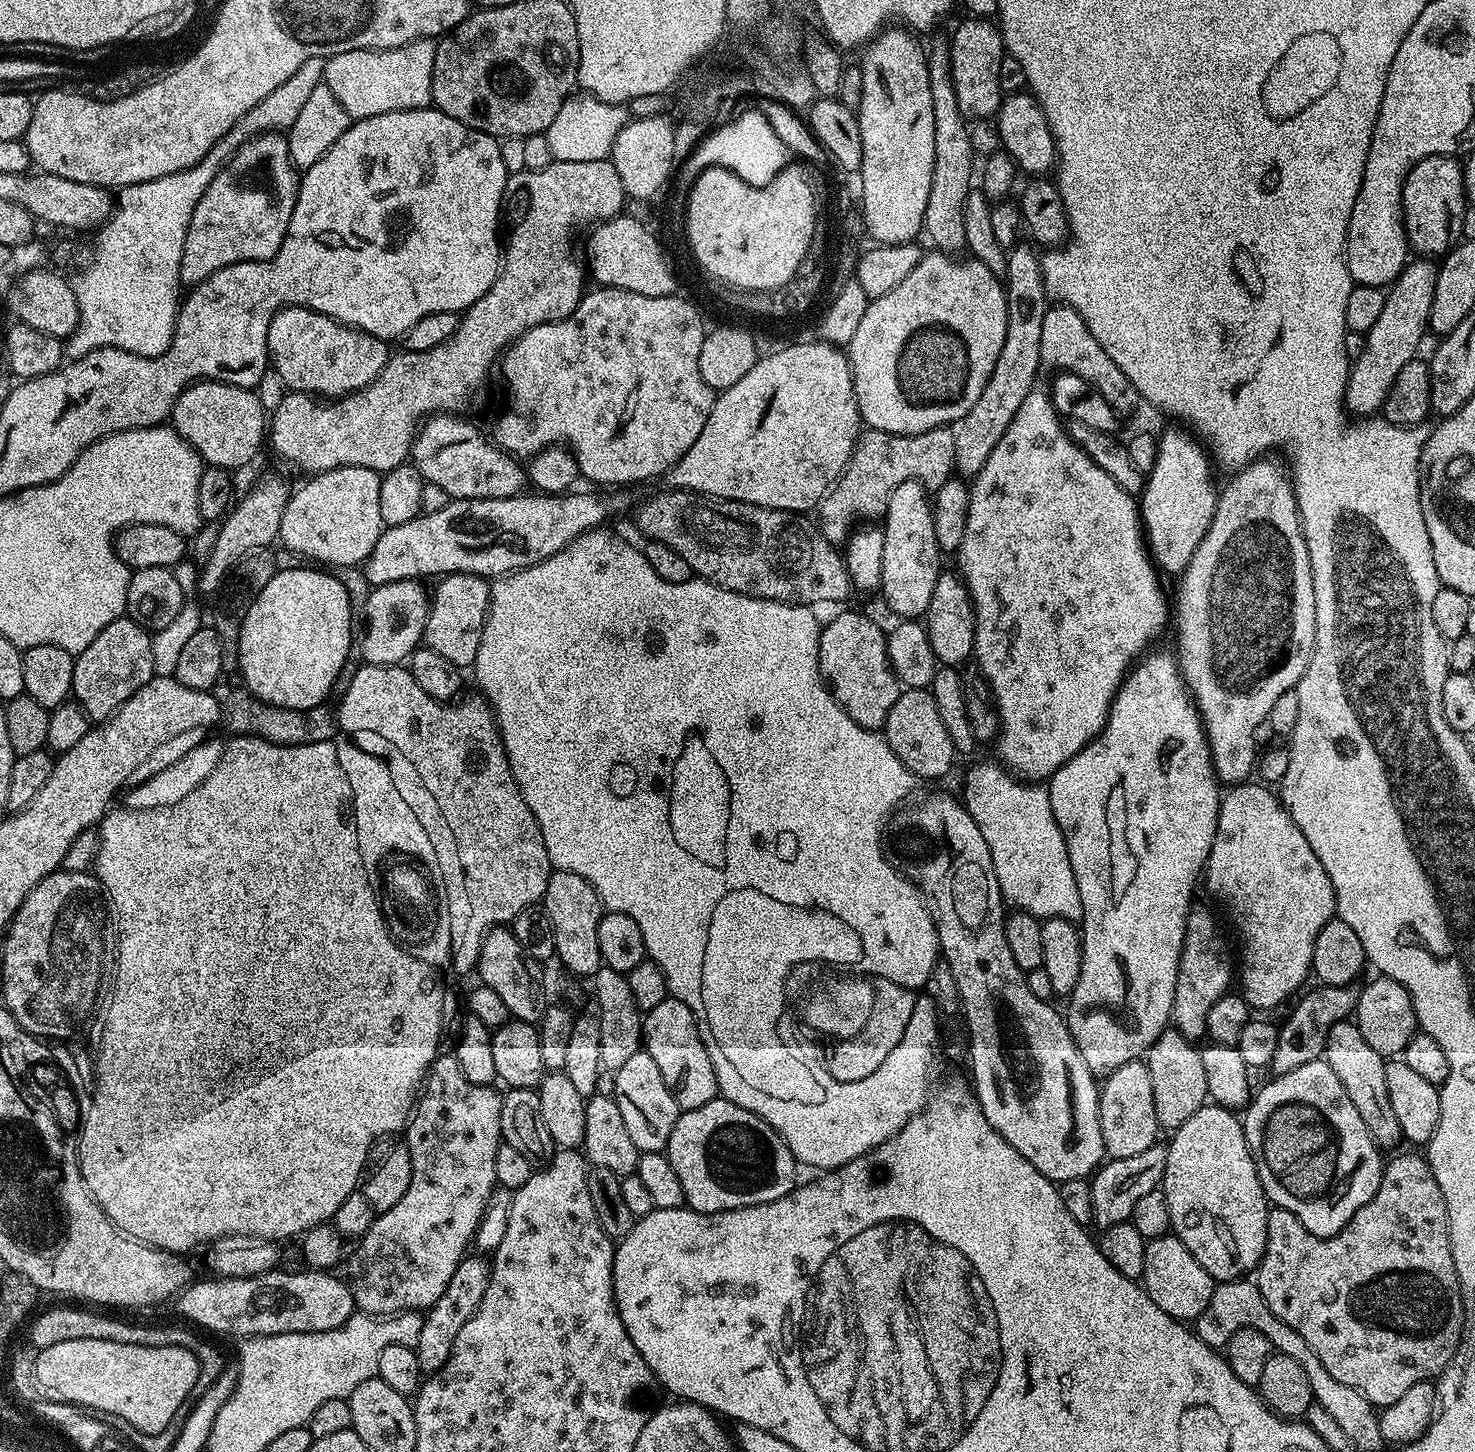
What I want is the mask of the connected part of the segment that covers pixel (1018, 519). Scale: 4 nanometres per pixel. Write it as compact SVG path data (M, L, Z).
M1033 390L1022 402L1018 414L1007 427L1001 441L986 458L986 466L982 466L982 470L971 481L966 534L962 534L958 559L958 575L968 588L976 615L972 647L974 664L989 683L1002 721L994 744L994 749L1000 755L999 763L1017 777L1027 778L1032 782L1047 781L1053 772L1061 768L1067 760L1074 758L1074 754L1078 754L1078 750L1087 746L1088 741L1104 728L1109 708L1122 680L1132 664L1147 651L1150 646L1148 644L1163 630L1168 620L1166 598L1160 588L1155 563L1148 553L1137 499L1126 494L1114 478L1106 474L1085 453L1084 448L1072 439L1049 395Z

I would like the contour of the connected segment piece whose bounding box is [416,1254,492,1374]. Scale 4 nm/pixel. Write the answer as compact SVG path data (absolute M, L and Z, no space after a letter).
M465 1255L464 1259L458 1262L458 1270L454 1270L446 1290L442 1290L442 1298L438 1298L438 1302L434 1302L431 1308L427 1309L426 1315L420 1321L416 1353L425 1373L437 1372L446 1362L446 1358L450 1358L450 1350L454 1350L454 1341L457 1340L462 1326L470 1322L474 1310L478 1310L478 1302L482 1302L482 1294L486 1294L492 1269L483 1255L472 1255Z

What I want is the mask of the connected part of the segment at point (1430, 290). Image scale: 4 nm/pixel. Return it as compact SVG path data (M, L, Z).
M1416 258L1416 261L1414 260L1405 263L1400 272L1400 277L1387 289L1382 306L1382 315L1365 335L1362 355L1357 360L1351 361L1348 385L1344 391L1344 404L1351 415L1352 412L1356 415L1353 417L1368 418L1383 409L1386 394L1390 394L1390 386L1394 386L1394 378L1398 378L1398 370L1402 370L1402 366L1406 366L1406 362L1417 359L1419 352L1416 351L1420 348L1420 339L1423 338L1424 332L1429 331L1428 315L1430 314L1430 306L1434 302L1434 286L1436 285L1438 268L1431 259Z

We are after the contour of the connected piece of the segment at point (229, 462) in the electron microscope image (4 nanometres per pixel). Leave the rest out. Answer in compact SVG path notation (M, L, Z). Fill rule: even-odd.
M217 380L193 382L184 389L172 407L171 427L187 440L203 460L213 468L237 470L260 452L266 440L266 408L250 388L239 388Z

